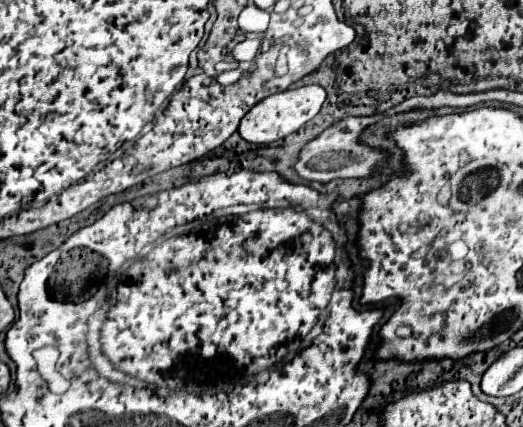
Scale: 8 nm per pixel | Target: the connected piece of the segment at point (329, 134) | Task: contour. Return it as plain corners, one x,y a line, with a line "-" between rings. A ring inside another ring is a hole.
345,116
341,120
335,120
317,138
309,140
301,148
299,160
295,164
297,174
303,180
317,180
323,184
331,182
335,178
365,178
365,176
369,176
375,170
375,166
385,158
385,154
379,150
371,150
359,142
359,134
367,126
369,126
369,116

